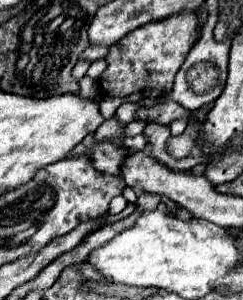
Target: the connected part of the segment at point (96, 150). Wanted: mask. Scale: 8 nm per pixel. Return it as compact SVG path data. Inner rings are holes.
M93 135L85 137L79 143L79 147L71 151L71 155L81 155L81 153L87 153L93 159L95 169L101 173L107 173L107 175L121 175L121 165L131 155L129 149L117 147L113 143L93 141Z

